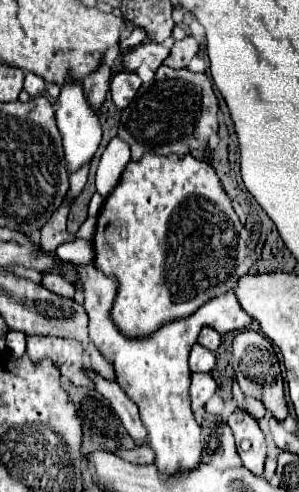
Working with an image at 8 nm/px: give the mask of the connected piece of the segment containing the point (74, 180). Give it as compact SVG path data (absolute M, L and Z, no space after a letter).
M85 166L85 170L79 170L77 174L71 174L71 176L69 176L69 192L67 192L67 196L65 196L69 202L75 200L77 194L83 190L83 186L85 186L85 182L87 182L87 172L89 172L89 168Z

